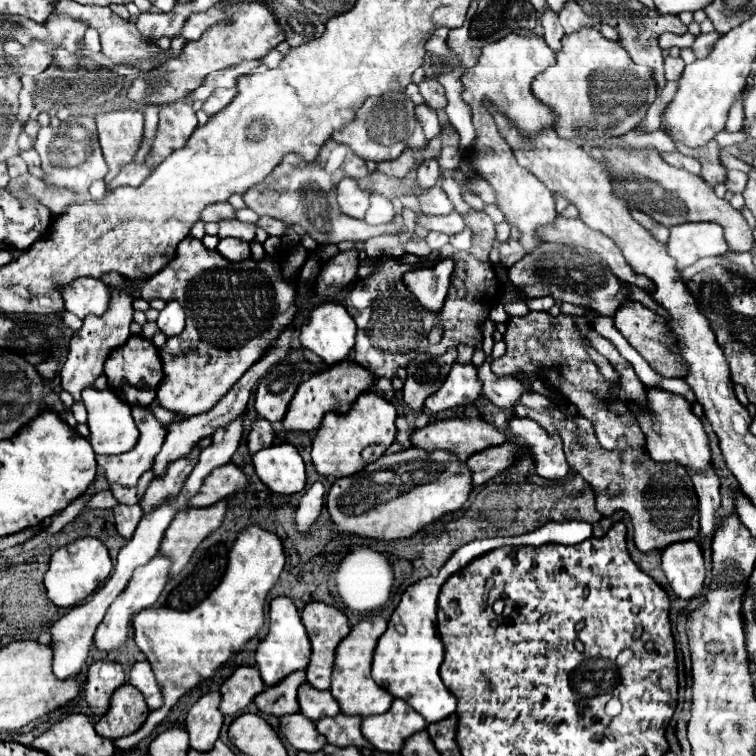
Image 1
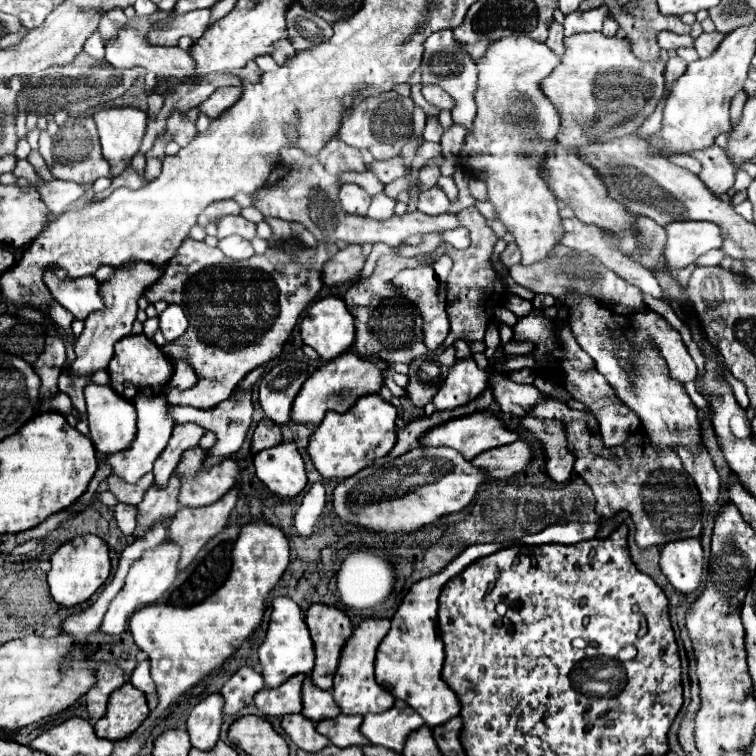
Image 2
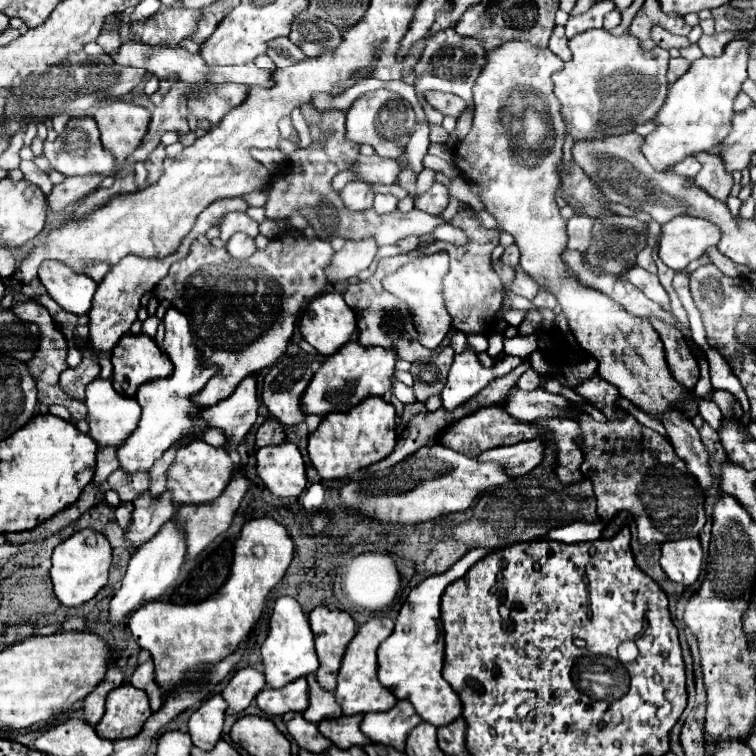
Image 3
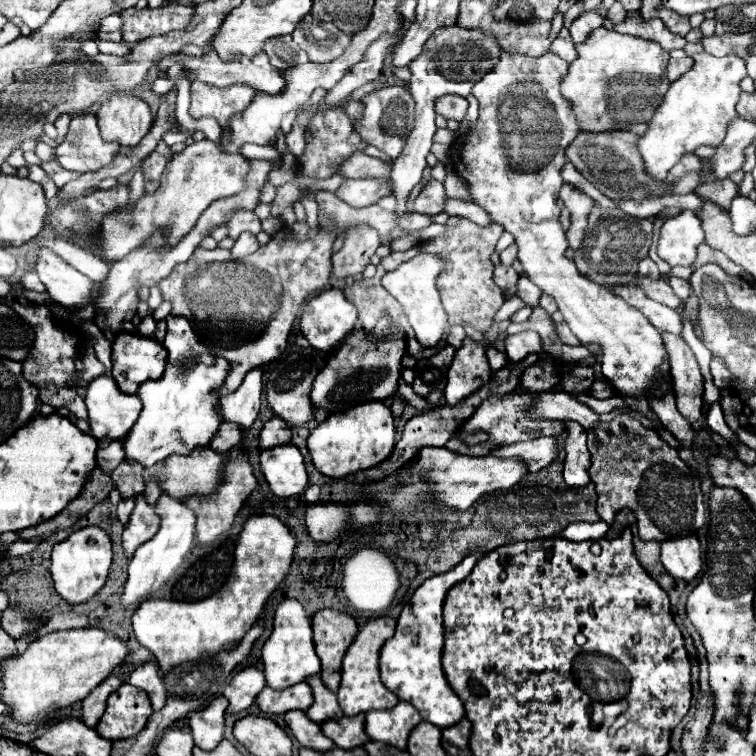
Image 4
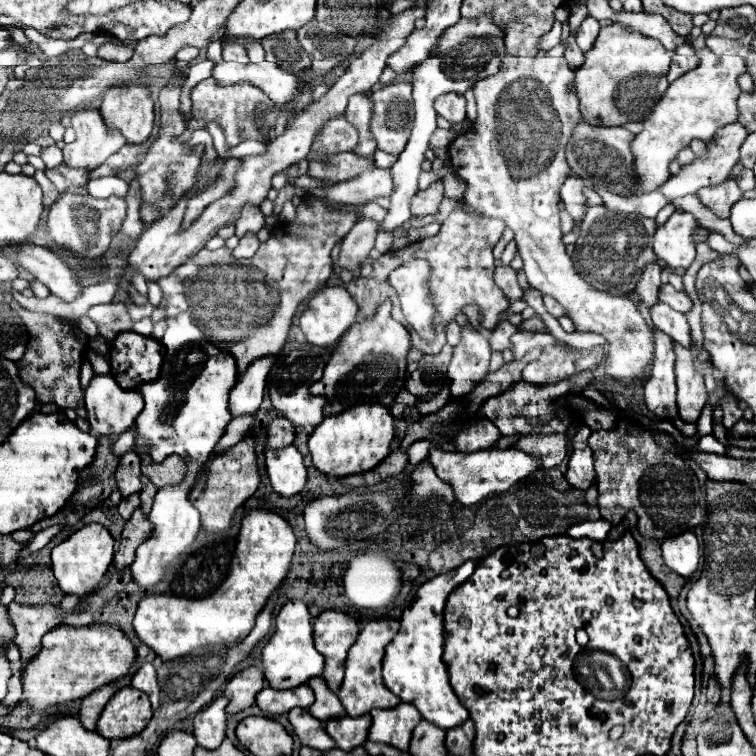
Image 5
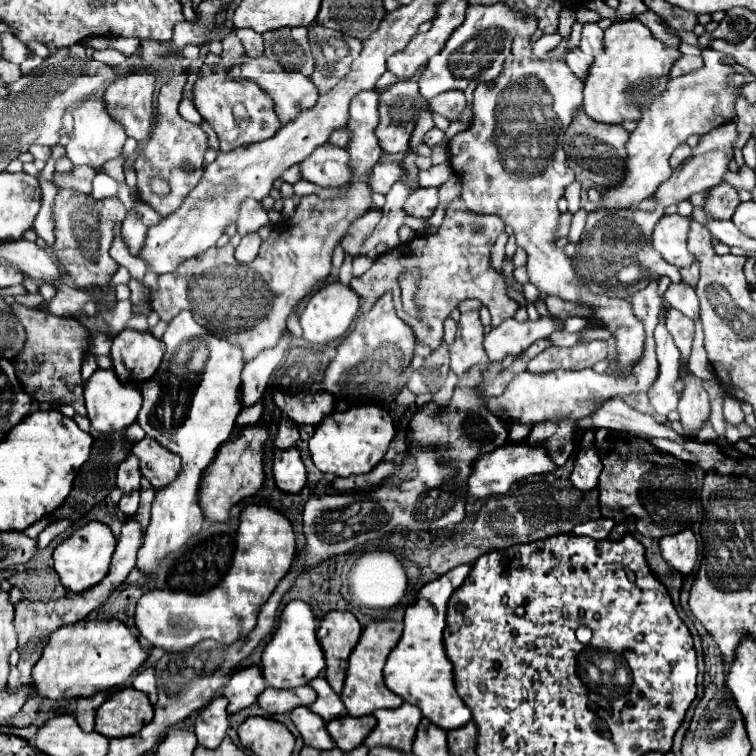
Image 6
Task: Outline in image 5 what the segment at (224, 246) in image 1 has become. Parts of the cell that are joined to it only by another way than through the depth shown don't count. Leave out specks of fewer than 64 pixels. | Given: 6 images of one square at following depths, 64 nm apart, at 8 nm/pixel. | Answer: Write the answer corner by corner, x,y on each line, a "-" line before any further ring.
246,234
240,238
240,244
234,248
234,258
252,258
258,250
256,234

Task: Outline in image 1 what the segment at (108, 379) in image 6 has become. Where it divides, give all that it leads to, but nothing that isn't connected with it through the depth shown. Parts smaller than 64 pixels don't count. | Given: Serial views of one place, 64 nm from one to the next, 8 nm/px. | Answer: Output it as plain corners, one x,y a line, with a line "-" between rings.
84,388
82,402
88,410
88,426
90,426
90,444
96,454
122,454
136,446
138,440
138,428
132,418
130,404
120,400
110,388
96,390
96,388

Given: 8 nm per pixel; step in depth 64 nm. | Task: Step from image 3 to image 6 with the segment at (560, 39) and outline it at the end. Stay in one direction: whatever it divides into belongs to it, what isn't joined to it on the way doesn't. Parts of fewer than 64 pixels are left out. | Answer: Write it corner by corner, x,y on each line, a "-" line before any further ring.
576,48
576,50
572,50
572,52
566,54
566,64
568,64
568,68
570,68
580,80
584,80
584,76
588,76
588,68
592,66
592,60
594,60
594,56
584,54
580,48

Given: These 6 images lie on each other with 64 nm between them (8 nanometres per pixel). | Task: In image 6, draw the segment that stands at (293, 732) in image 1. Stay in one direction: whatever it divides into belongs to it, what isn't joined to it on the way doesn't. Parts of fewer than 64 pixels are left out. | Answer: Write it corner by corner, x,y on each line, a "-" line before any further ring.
294,708
292,710
292,722
296,724
298,732
304,738
304,744
318,748
318,750
330,750
334,748
334,742
328,736
326,730
326,722
320,720
320,716
316,716
310,708

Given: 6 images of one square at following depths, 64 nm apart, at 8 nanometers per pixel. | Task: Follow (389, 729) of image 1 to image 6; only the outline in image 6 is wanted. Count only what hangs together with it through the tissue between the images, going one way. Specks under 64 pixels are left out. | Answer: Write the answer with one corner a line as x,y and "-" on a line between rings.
402,704
394,710
376,710
374,712
378,724
366,736
364,746
386,746
396,748
400,752
410,752
416,736
416,728
422,720
420,710
414,704

